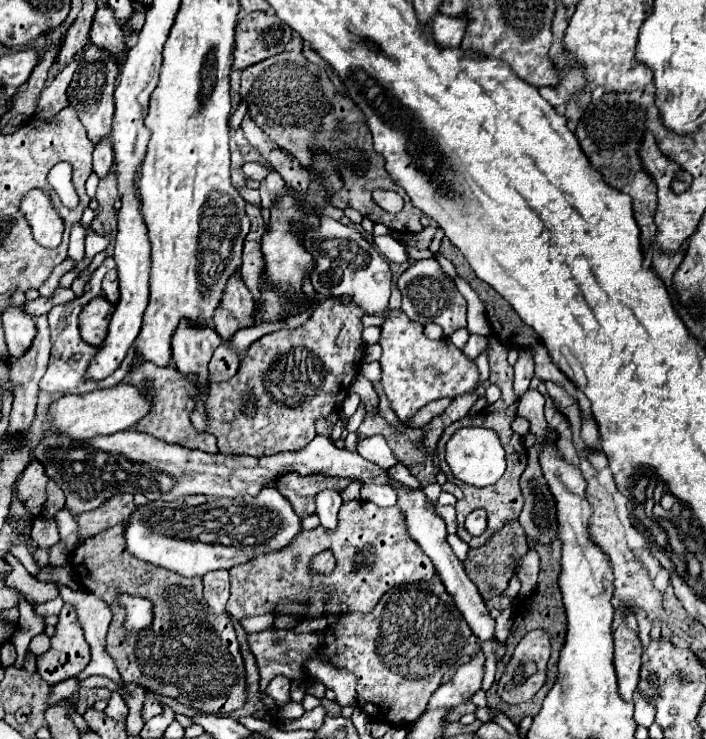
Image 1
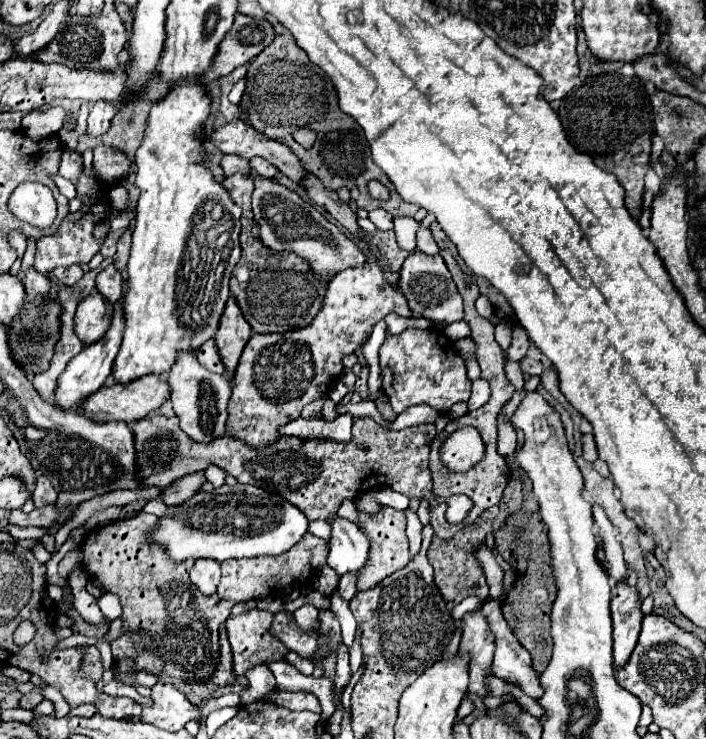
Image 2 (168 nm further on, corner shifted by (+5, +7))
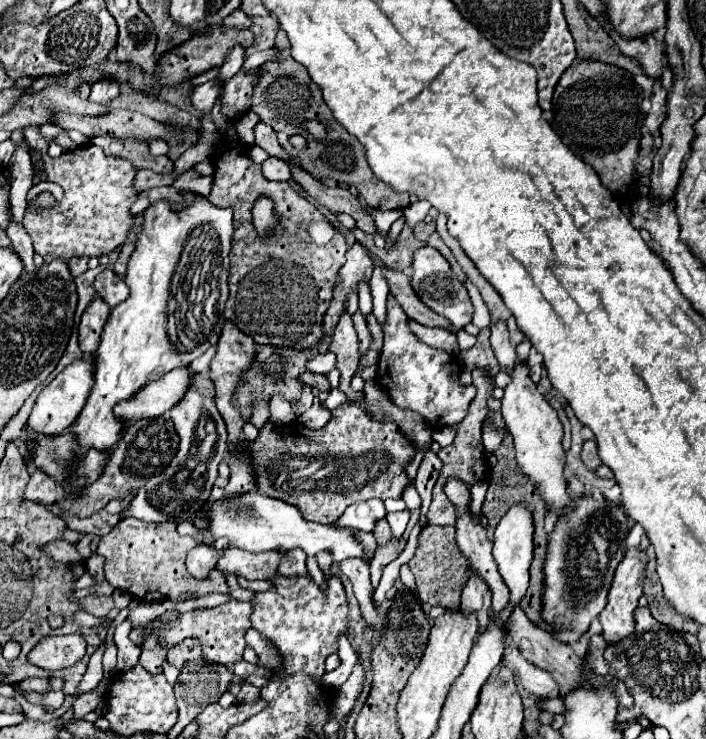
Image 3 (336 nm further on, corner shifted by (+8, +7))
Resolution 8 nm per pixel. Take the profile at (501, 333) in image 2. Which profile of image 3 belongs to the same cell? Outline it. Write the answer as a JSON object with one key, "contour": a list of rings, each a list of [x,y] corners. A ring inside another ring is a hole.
{"contour":[[[496,321],[492,323],[492,335],[490,335],[490,345],[496,353],[496,359],[500,363],[500,369],[512,369],[512,363],[516,363],[516,351],[514,345],[508,339],[508,329],[506,321]]]}

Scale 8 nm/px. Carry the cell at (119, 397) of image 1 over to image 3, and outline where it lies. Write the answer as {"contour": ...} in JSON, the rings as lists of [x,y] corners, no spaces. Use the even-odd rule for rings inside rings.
{"contour":[[[172,369],[160,381],[140,389],[132,401],[122,401],[116,405],[116,415],[124,417],[126,423],[138,419],[156,419],[184,399],[192,381],[194,373],[190,369]]]}

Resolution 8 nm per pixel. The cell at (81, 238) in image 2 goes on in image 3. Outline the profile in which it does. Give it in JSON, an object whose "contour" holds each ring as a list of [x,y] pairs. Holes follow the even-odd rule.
{"contour":[[[28,125],[24,127],[24,137],[30,145],[30,153],[38,153],[42,157],[42,171],[34,169],[34,183],[40,181],[52,181],[58,183],[64,189],[64,197],[60,201],[54,201],[50,207],[36,207],[34,203],[26,205],[26,215],[22,225],[30,233],[34,241],[34,251],[44,257],[44,261],[52,259],[72,259],[72,257],[100,257],[116,251],[128,237],[128,233],[134,229],[134,215],[130,213],[132,203],[138,197],[138,189],[134,187],[134,177],[136,177],[136,167],[122,157],[110,157],[104,155],[104,151],[92,143],[80,145],[72,151],[64,151],[58,159],[52,159],[46,153],[46,139],[40,135],[38,125]]]}

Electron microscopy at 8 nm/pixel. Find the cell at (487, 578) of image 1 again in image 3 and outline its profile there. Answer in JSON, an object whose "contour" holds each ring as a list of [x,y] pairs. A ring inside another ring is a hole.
{"contour":[[[426,525],[418,535],[418,547],[414,557],[408,561],[408,567],[416,577],[422,603],[452,607],[452,609],[460,607],[460,589],[468,579],[468,563],[464,563],[464,555],[456,545],[452,525],[446,525],[446,527]]]}

